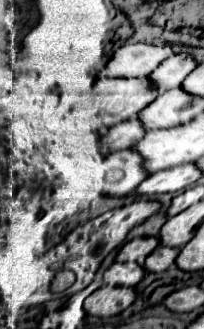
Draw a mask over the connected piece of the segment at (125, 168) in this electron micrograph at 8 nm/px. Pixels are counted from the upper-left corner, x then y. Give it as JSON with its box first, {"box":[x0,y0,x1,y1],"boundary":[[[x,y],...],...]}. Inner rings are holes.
{"box":[104,148,150,196],"boundary":[[[128,148],[108,154],[104,166],[106,172],[118,176],[118,196],[136,190],[136,186],[140,186],[140,182],[144,182],[144,178],[150,176],[150,172],[142,168],[142,162],[144,158],[138,156],[136,150],[128,150]]]}

